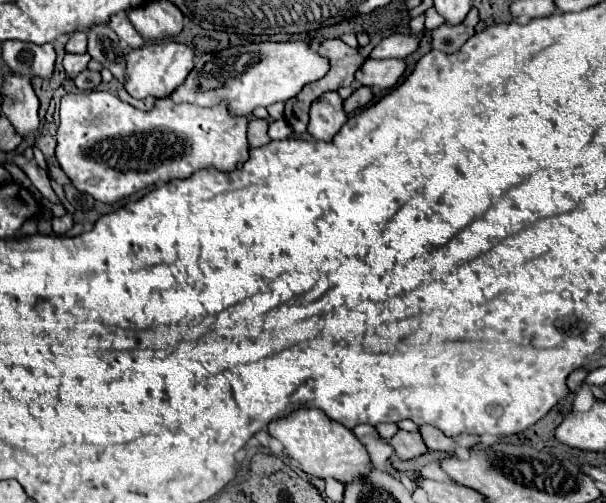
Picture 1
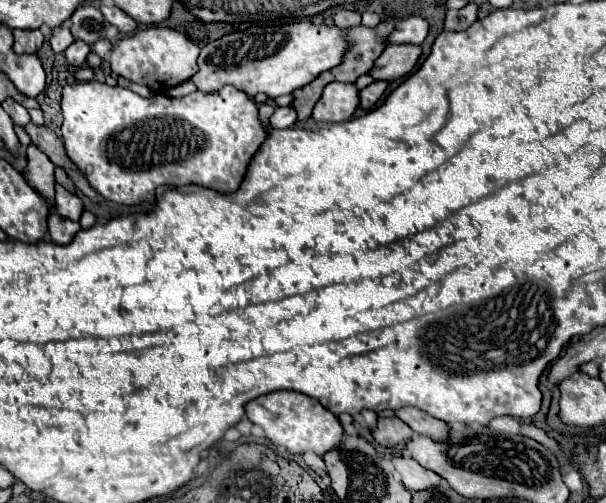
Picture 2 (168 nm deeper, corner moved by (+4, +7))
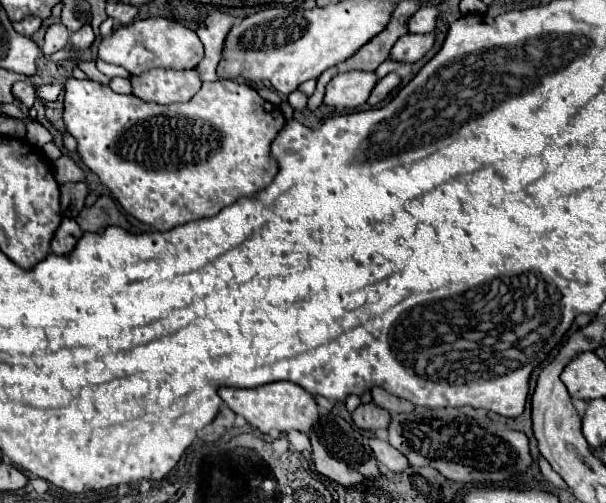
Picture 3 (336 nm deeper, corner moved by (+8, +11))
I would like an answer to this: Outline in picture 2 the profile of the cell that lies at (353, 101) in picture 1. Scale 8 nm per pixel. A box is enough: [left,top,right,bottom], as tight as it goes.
[359,81,387,109]

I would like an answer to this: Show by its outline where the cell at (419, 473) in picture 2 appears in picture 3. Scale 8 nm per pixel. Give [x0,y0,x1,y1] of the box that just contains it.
[369,437,409,471]

